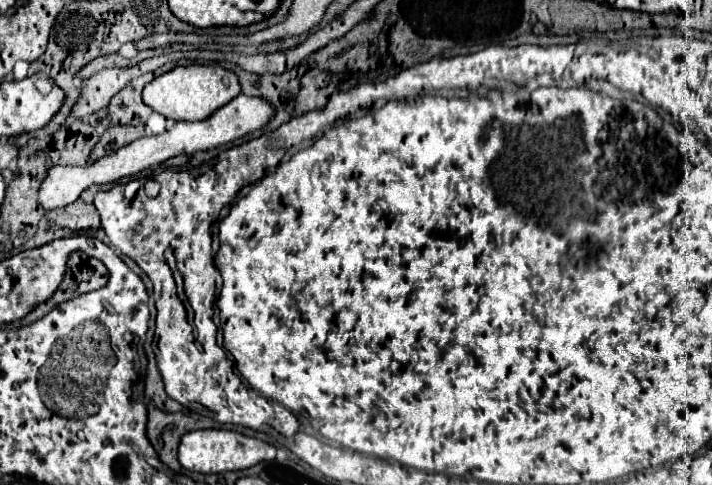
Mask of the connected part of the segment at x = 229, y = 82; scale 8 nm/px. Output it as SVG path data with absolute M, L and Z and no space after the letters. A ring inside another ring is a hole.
M179 65L171 71L155 77L151 83L143 89L143 101L157 113L165 115L173 121L201 121L209 117L213 111L229 103L241 93L241 85L237 81L237 75L231 71L225 71L221 67L211 65Z

